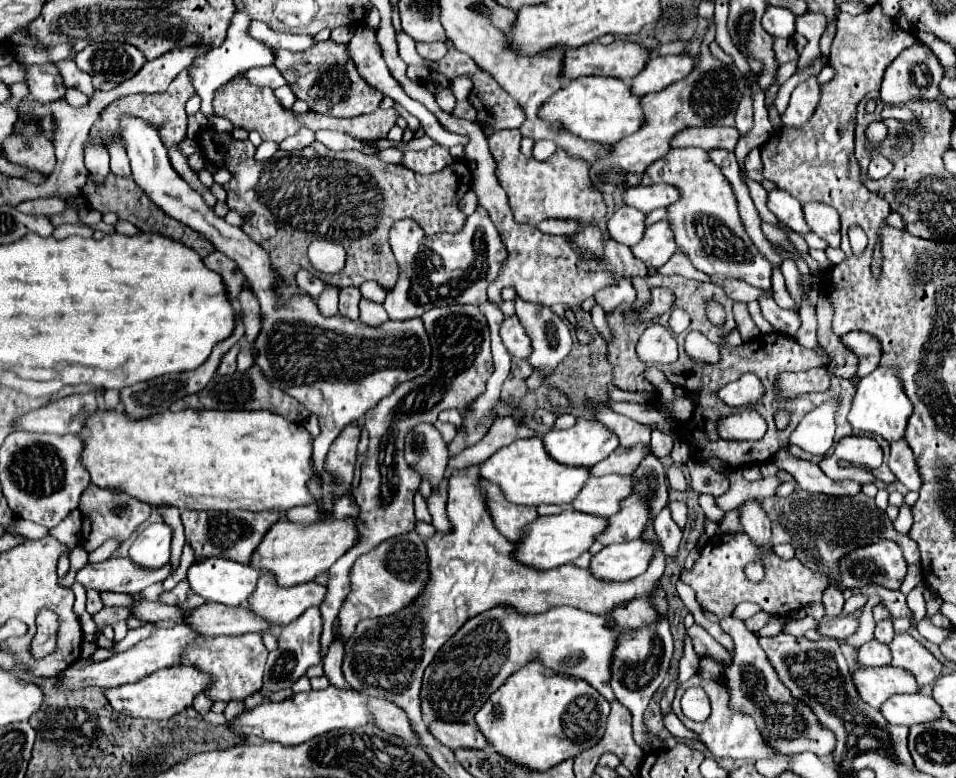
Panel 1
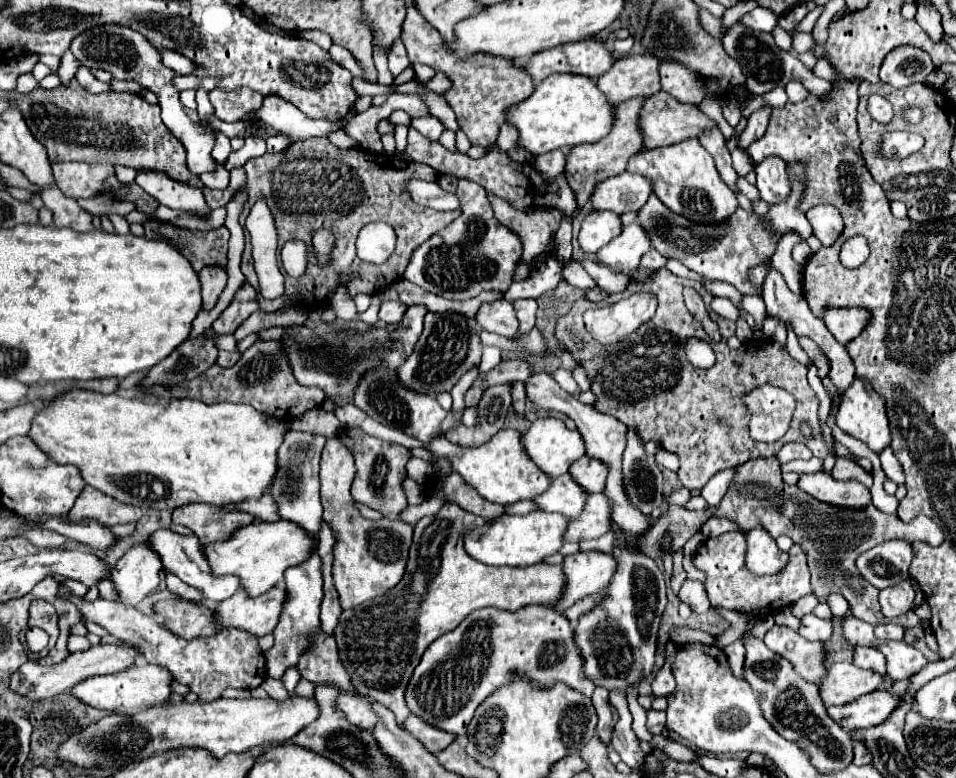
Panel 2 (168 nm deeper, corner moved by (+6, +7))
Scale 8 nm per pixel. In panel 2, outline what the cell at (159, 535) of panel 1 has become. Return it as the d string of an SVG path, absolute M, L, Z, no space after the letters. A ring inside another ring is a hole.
M146 540L130 546L126 554L112 568L112 582L120 594L120 602L126 606L136 606L146 594L156 590L162 570L158 554L146 550Z

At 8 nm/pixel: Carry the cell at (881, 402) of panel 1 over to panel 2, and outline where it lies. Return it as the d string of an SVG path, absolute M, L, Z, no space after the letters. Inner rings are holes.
M856 378L850 386L850 390L846 390L846 394L842 396L840 408L838 408L838 416L836 416L836 424L850 436L866 442L874 452L882 452L886 446L890 446L892 440L892 432L890 432L890 424L886 418L886 400L880 394L874 394L870 382L866 382L866 378Z

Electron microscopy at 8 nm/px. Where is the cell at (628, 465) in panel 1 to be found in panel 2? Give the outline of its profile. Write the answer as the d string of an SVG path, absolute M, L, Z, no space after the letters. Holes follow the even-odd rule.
M582 456L570 466L572 478L590 494L602 492L606 486L606 474L608 474L606 462L598 462L598 458Z

